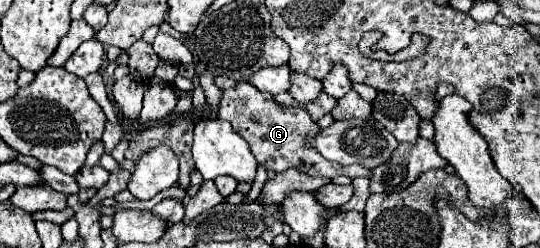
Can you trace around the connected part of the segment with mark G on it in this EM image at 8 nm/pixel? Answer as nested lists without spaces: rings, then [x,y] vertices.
[[[238,83],[236,87],[222,91],[218,119],[228,121],[234,127],[234,131],[248,141],[254,157],[268,171],[280,173],[280,171],[294,167],[298,171],[308,171],[308,175],[320,175],[320,177],[328,177],[328,179],[338,177],[338,175],[346,175],[350,179],[356,179],[356,177],[370,179],[372,177],[372,169],[368,169],[368,167],[362,167],[362,165],[344,167],[340,163],[332,163],[332,161],[324,159],[320,153],[312,151],[312,147],[304,147],[304,143],[308,143],[308,139],[320,127],[312,119],[308,119],[308,113],[304,109],[292,107],[292,109],[284,111],[282,107],[276,107],[272,95],[264,95],[262,91],[256,91],[250,83]]]

